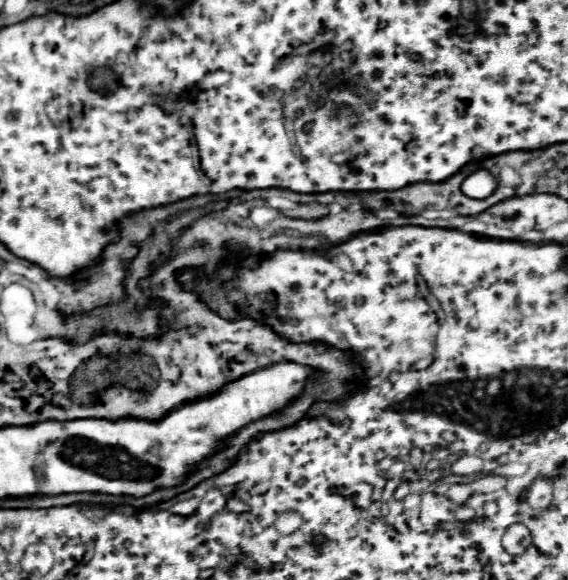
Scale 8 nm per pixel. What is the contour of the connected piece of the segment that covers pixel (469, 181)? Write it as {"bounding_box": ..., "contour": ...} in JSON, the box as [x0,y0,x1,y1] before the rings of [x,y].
{"bounding_box":[461,169,497,199],"contour":[[[477,169],[473,171],[463,183],[461,183],[461,191],[463,195],[471,197],[471,199],[487,199],[489,195],[493,195],[493,191],[497,189],[497,179],[491,175],[491,171],[487,169]]]}

